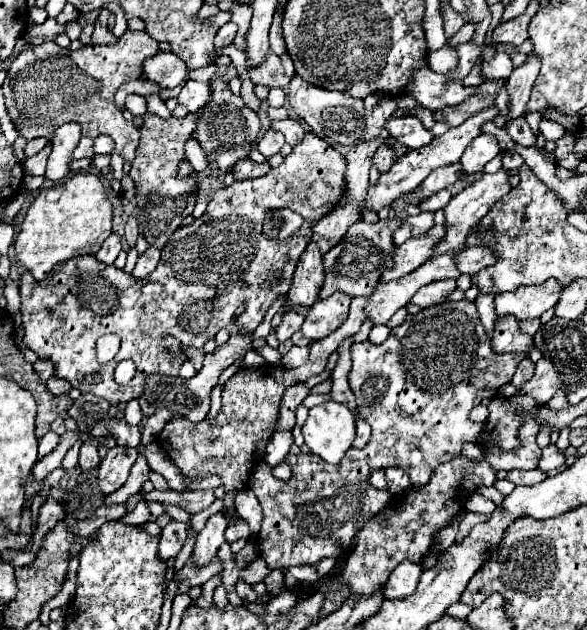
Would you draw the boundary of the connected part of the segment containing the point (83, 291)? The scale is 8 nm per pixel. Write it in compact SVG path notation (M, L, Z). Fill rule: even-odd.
M305 134L305 138L303 138L303 140L301 140L301 142L299 142L299 144L285 156L285 160L283 160L281 166L271 168L271 170L267 172L267 176L253 178L253 180L233 182L231 186L225 186L225 188L217 190L217 192L213 194L213 198L209 200L209 206L207 206L207 210L205 210L205 214L203 214L201 218L195 218L193 224L189 224L189 226L181 226L179 230L175 230L175 232L171 234L167 246L165 246L163 252L161 252L161 260L163 260L163 264L167 264L167 272L173 272L173 274L171 274L171 276L163 276L161 282L135 280L131 274L125 274L123 270L119 270L119 268L115 268L115 266L107 266L107 264L99 262L95 256L69 258L67 262L61 262L59 266L55 266L55 270L51 272L51 276L49 276L47 280L43 280L43 282L35 282L33 286L27 286L27 272L23 272L23 274L21 274L21 286L19 286L19 292L21 292L21 312L23 312L23 328L25 328L23 344L29 346L39 358L51 358L51 360L55 362L55 376L59 376L59 378L71 382L71 386L77 388L77 390L81 390L81 392L91 392L91 394L95 394L95 396L105 398L111 406L113 406L113 404L119 404L119 402L129 402L129 400L133 400L133 398L139 398L139 396L143 394L143 386L145 386L145 378L147 378L147 376L151 376L151 374L177 376L181 364L187 360L185 354L183 354L183 350L179 350L177 354L169 354L169 352L165 350L163 342L161 342L163 336L173 336L173 338L181 340L181 346L183 346L183 348L191 348L191 346L193 346L193 348L203 348L203 344L205 344L207 340L215 338L215 334L217 334L221 328L231 328L233 334L237 334L237 332L249 332L249 330L253 332L253 330L263 322L263 318L265 318L269 306L271 306L279 296L285 296L285 294L289 292L291 278L293 278L293 270L295 270L295 266L297 266L299 256L303 254L303 250L307 248L307 244L309 244L309 240L311 240L313 224L315 224L319 218L323 218L329 210L333 210L333 206L341 200L343 190L345 190L345 182L343 182L345 168L347 168L347 162L345 162L345 158L343 158L335 148L331 148L323 138L319 138L319 136L315 136L315 134ZM281 208L289 208L289 210L297 212L297 214L303 218L303 224L299 226L297 232L293 232L293 234L291 234L289 238L285 238L285 240L269 238L269 236L263 232L263 224L265 224L265 220L267 220L267 226L271 226L271 216L269 216L269 214L275 212L275 216L273 216L273 218L275 218L275 230L281 230L281 220L277 220L277 210L281 210ZM243 300L247 302L247 310L245 310L243 314L235 314L239 302L243 302ZM107 332L113 332L113 334L117 334L117 336L121 338L121 348L119 348L117 356L115 356L111 362L101 364L101 362L97 362L97 356L95 356L95 342L97 342L99 336L103 336L103 334L107 334ZM121 360L133 360L135 366L137 366L137 372L135 372L133 380L131 380L129 384L123 384L123 386L117 384L115 378L113 378L115 366L117 366ZM95 372L101 376L101 382L99 382L99 384L93 384L93 382L91 382L91 378L93 378Z

